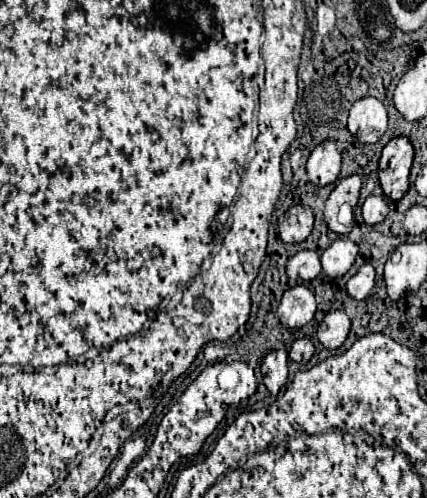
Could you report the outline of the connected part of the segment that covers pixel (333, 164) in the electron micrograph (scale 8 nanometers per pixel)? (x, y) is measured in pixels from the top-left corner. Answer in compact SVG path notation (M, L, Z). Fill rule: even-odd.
M333 141L319 143L307 161L307 175L313 185L329 185L339 177L341 171L341 153Z

